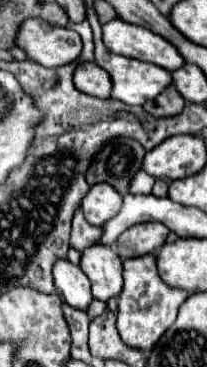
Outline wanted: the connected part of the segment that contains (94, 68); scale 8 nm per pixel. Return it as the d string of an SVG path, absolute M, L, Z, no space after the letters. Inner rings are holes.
M84 62L76 68L74 72L74 84L78 86L78 90L96 96L96 98L110 98L110 76L106 74L106 70L98 68L98 64L94 62Z

